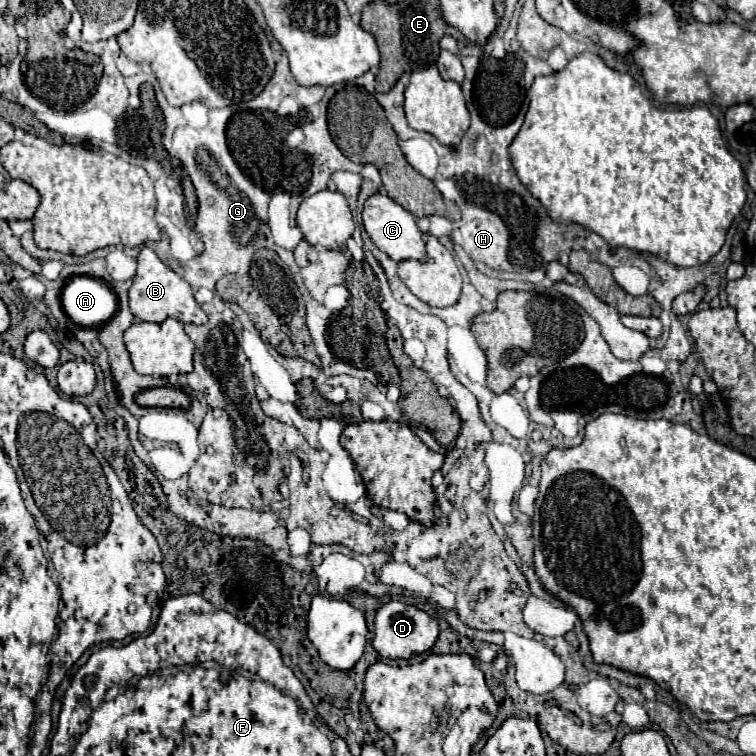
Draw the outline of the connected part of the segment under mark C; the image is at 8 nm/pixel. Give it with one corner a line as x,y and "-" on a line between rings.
375,193
365,201
365,205
363,205
363,227
365,227
367,235
371,237
371,241
383,253
387,253
391,259
395,259
397,263
403,259
423,261
425,243
421,239
421,231
415,223
415,217
409,211
405,211
399,203
389,199
385,193

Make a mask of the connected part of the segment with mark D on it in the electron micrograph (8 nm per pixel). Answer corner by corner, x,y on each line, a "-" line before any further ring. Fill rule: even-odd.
389,601
375,615
373,647
381,657
387,657
387,659
411,659
413,655
425,653
437,641
437,635
439,635
437,619
429,617
425,611
417,609
415,605
407,605
401,601

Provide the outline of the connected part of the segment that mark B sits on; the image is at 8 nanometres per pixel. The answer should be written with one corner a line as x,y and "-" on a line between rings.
143,247
137,255
137,273
129,287
129,307
137,319
151,323
161,323
167,317
175,317
181,323
193,323
193,325
201,325
207,321
205,311
193,299
189,283
175,271
171,271
149,247

